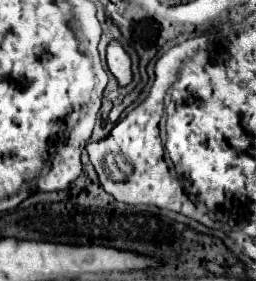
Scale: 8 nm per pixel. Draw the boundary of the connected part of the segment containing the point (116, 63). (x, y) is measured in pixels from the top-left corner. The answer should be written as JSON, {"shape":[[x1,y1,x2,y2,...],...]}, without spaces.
{"shape":[[112,40,106,48,106,62,108,62,108,70,116,76,120,86,130,84,132,80,132,70,130,70,130,56,128,52,122,48,122,44,118,40]]}

